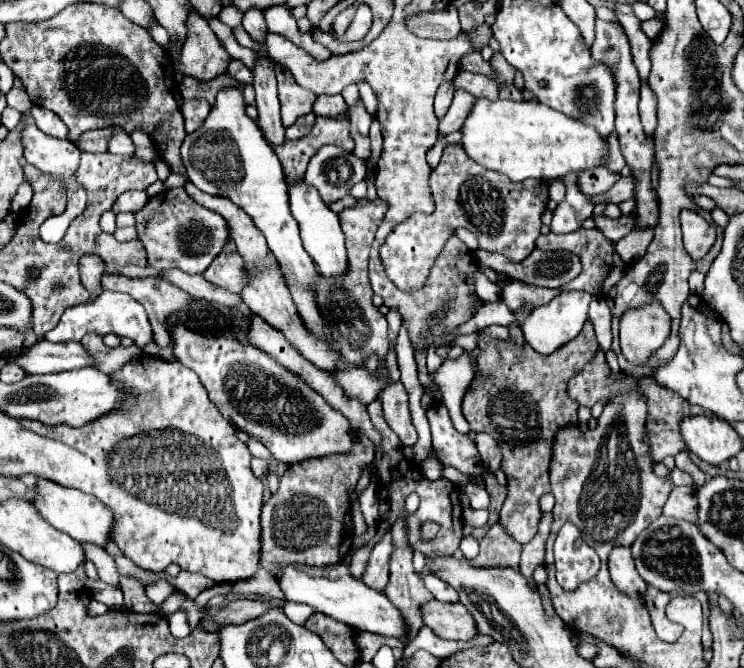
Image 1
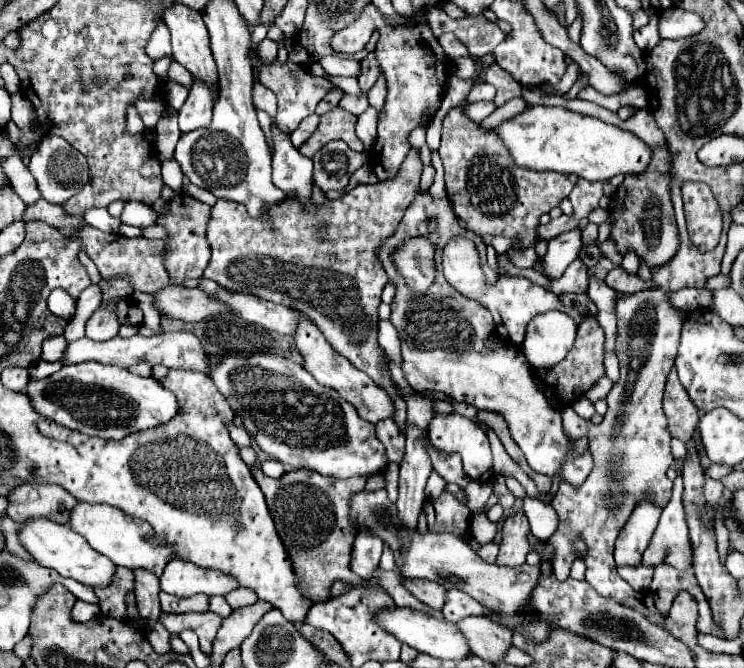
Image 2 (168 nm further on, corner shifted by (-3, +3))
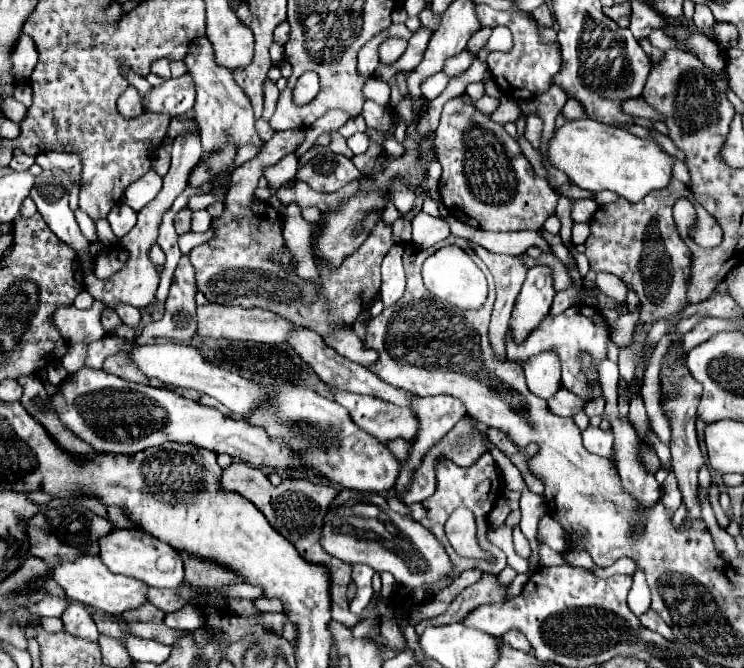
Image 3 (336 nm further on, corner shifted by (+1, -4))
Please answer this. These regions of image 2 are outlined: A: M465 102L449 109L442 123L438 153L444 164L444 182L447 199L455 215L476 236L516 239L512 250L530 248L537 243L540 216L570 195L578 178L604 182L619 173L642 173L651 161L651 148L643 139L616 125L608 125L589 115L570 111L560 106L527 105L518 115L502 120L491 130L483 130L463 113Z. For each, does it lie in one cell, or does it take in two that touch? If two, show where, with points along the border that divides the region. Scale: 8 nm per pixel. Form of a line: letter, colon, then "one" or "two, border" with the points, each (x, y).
A: two, border (490, 130), (496, 134), (509, 156), (518, 166), (541, 171), (574, 173), (579, 177)

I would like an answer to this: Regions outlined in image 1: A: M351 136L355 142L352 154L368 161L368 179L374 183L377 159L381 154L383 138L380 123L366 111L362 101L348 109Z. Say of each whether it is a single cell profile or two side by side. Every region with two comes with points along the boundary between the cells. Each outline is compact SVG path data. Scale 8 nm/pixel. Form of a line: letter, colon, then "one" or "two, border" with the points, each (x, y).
A: two, border (372, 117), (369, 124), (370, 155), (368, 160)

